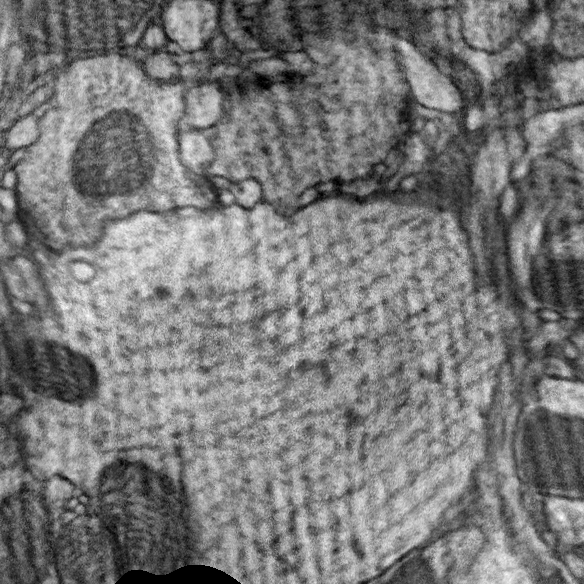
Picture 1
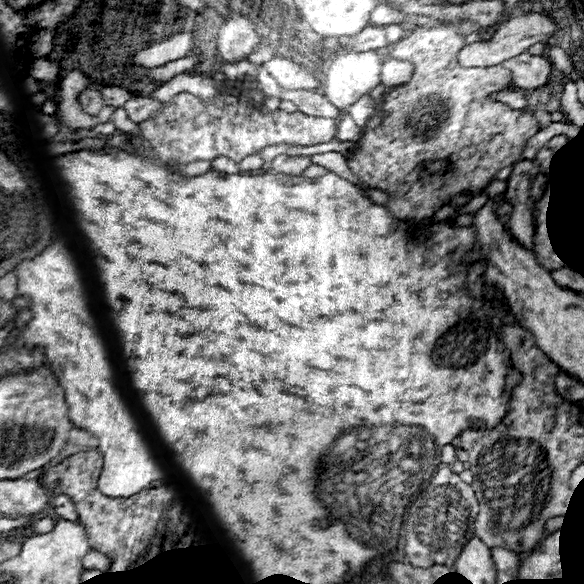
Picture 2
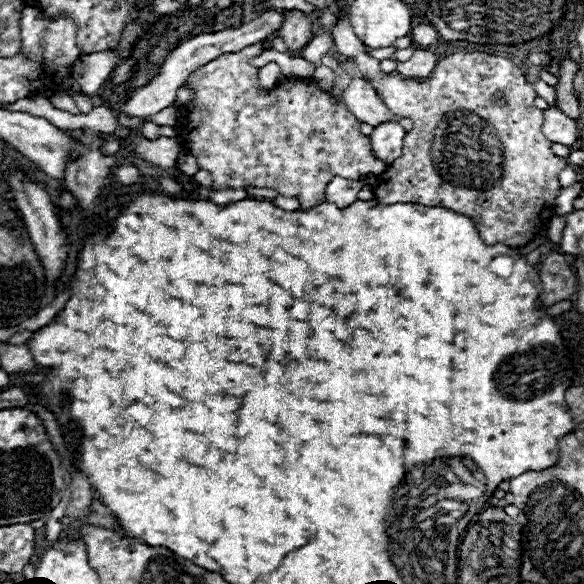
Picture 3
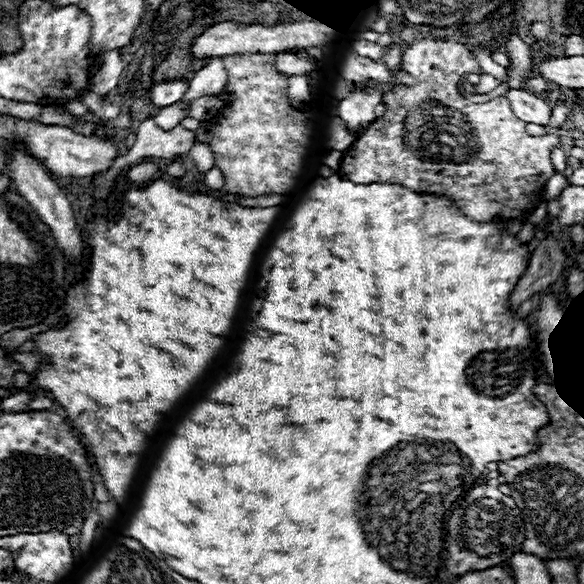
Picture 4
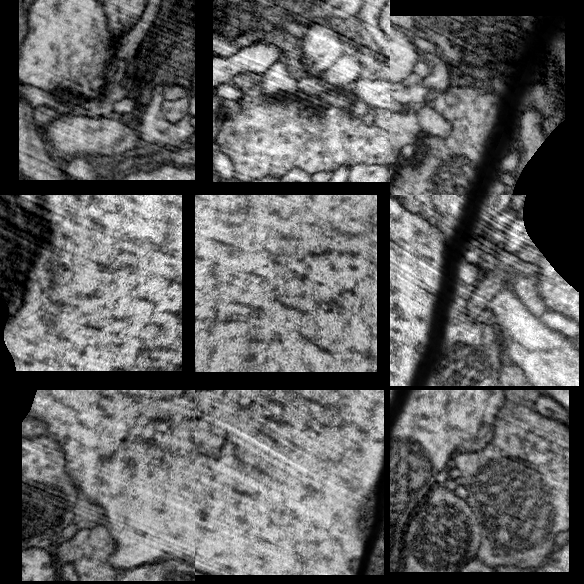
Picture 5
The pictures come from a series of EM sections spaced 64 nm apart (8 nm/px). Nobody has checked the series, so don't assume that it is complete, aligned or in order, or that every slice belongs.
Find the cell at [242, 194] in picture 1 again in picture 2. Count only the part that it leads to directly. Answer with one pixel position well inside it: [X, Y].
[285, 165]

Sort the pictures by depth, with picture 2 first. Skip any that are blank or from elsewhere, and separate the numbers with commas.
2, 5, 4, 3, 1

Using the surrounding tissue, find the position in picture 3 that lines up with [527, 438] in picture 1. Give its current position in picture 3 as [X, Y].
[48, 466]

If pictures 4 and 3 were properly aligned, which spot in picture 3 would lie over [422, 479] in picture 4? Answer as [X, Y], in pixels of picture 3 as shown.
[435, 500]

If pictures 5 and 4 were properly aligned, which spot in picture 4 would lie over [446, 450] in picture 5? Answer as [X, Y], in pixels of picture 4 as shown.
[480, 453]

